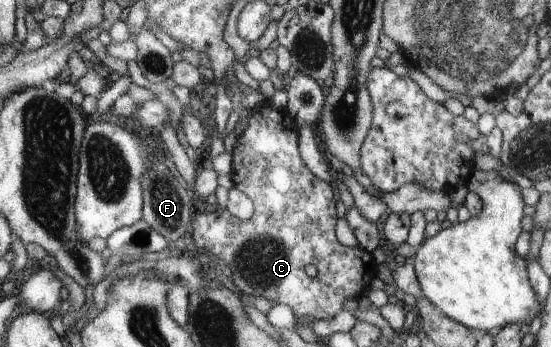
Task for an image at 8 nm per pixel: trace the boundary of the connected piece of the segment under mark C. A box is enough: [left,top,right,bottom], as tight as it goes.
[191,100,377,321]

